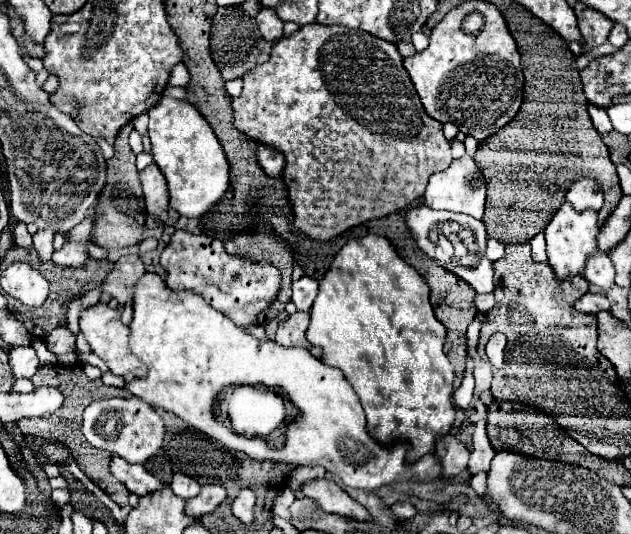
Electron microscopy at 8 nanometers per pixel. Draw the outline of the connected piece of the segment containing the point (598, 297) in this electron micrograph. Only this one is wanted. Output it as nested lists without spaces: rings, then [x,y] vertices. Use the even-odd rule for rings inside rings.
[[[587,292],[585,296],[581,296],[577,300],[575,310],[583,312],[583,314],[597,314],[601,310],[609,310],[609,300],[605,298],[605,294],[591,294],[591,292]]]

